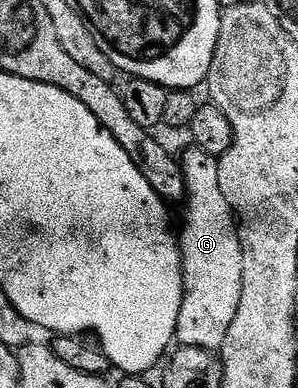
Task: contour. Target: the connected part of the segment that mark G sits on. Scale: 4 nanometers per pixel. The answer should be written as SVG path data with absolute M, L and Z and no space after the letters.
M190 148L185 158L180 159L181 171L185 177L187 201L185 223L179 226L179 245L181 247L181 271L183 272L183 304L179 308L176 341L183 346L194 346L214 352L220 351L231 320L239 312L239 296L243 296L243 248L237 235L237 220L233 217L227 196L219 189L218 159L214 155L196 148Z

